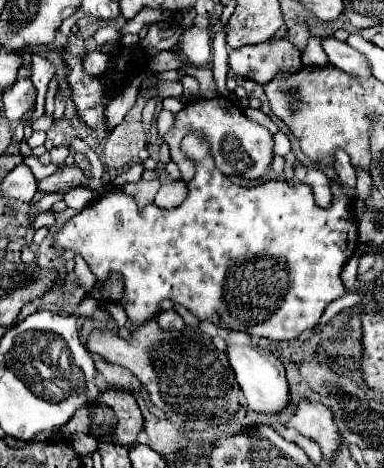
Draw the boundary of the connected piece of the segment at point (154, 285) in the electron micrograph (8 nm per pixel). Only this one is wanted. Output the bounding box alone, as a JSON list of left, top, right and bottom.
[54,132,358,340]

